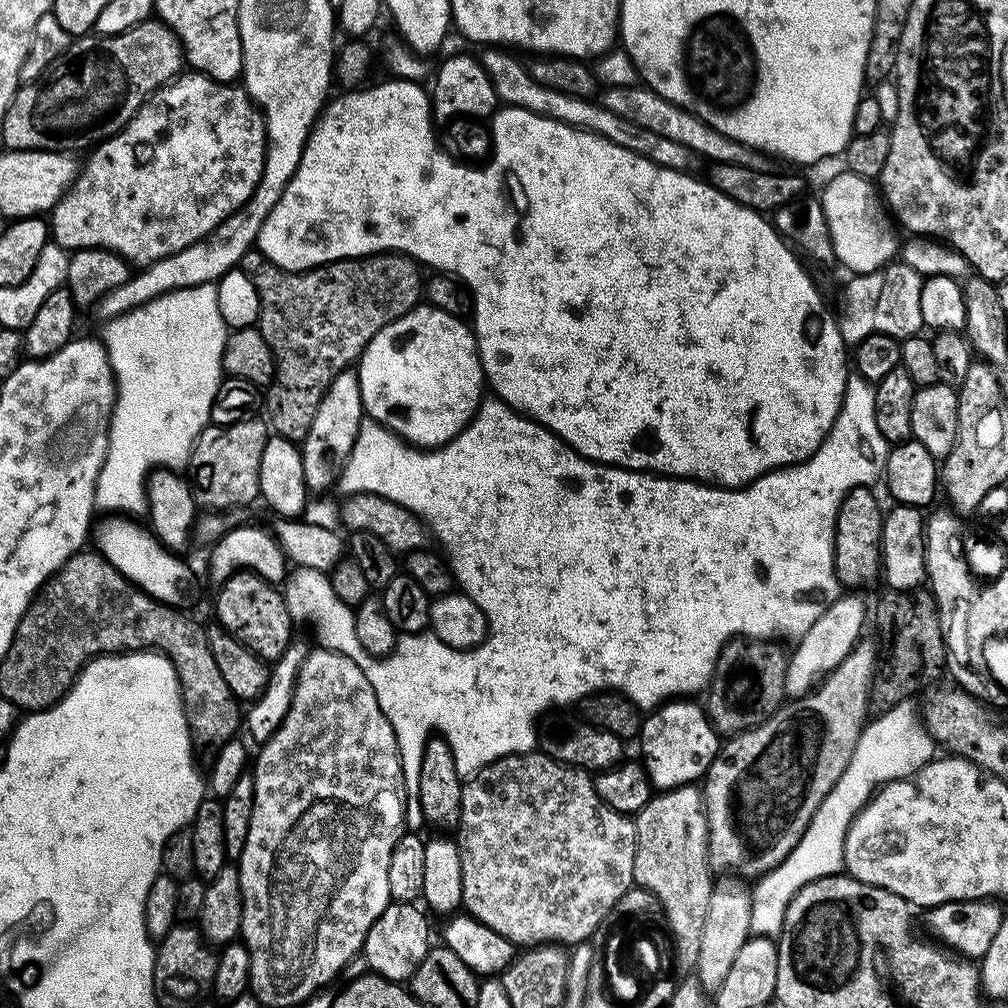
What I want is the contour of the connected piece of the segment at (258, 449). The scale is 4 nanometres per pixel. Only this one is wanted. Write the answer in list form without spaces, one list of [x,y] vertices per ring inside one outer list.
[[[260,418],[234,422],[230,426],[212,424],[205,428],[196,439],[190,461],[190,483],[197,501],[201,505],[208,504],[204,506],[212,510],[257,503],[260,495],[258,466],[262,466],[262,450],[266,450],[269,435],[269,425]]]

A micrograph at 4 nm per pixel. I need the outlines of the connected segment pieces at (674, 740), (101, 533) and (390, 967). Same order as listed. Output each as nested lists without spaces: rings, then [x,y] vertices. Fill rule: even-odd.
[[[692,698],[669,700],[661,704],[659,708],[649,711],[643,717],[638,737],[641,752],[639,755],[642,757],[642,763],[648,772],[649,778],[652,779],[653,785],[657,789],[667,790],[680,788],[684,784],[696,784],[707,774],[710,765],[716,761],[718,734],[708,720],[707,711],[701,705],[699,708],[694,701],[695,699]]]
[[[112,514],[95,525],[95,547],[100,555],[105,556],[127,580],[131,580],[136,587],[141,588],[148,595],[170,604],[174,608],[187,609],[187,604],[196,596],[196,576],[188,564],[183,564],[172,552],[167,552],[143,523],[135,524],[135,519],[125,518],[120,514]]]
[[[393,902],[379,915],[367,932],[362,949],[373,973],[396,983],[409,981],[419,964],[429,952],[432,941],[428,920],[415,903]]]

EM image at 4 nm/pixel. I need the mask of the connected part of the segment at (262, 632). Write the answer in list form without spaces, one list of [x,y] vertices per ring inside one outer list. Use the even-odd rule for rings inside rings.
[[[237,574],[219,585],[217,592],[220,592],[216,596],[219,627],[266,661],[275,662],[287,654],[292,644],[294,621],[284,601],[284,593],[277,585],[267,584],[255,574]]]

